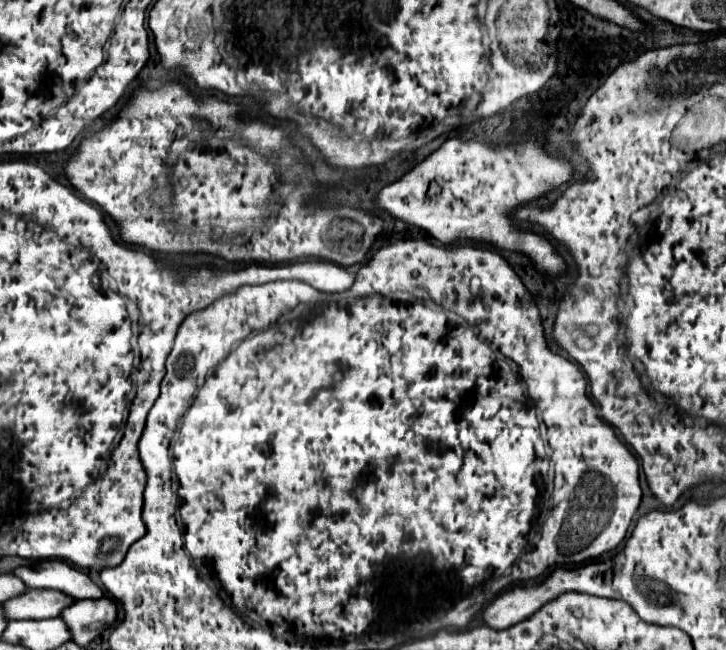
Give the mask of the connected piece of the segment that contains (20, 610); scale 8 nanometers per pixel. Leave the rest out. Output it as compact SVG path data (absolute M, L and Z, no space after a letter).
M25 590L1 606L7 620L45 620L57 618L61 614L61 608L67 608L69 604L73 604L73 600L61 592Z

